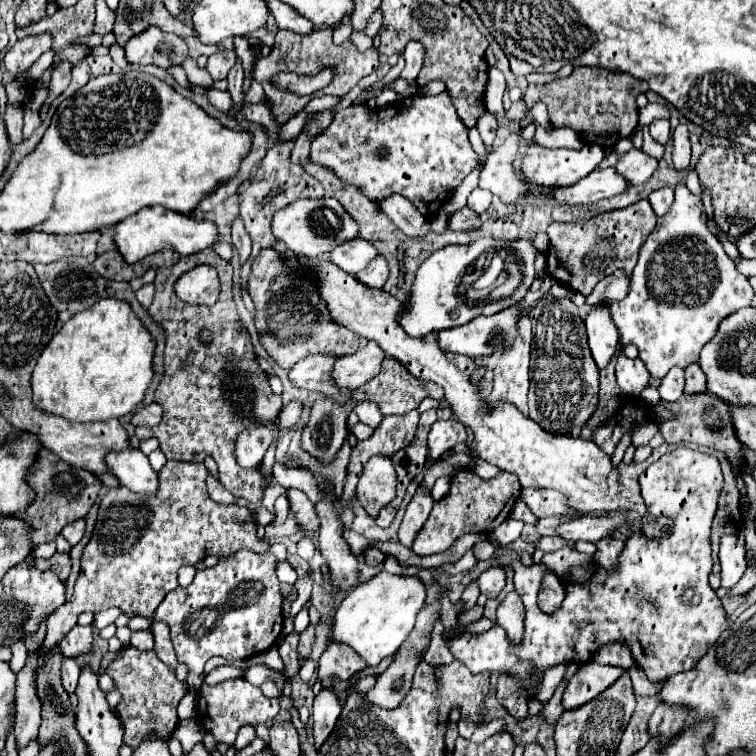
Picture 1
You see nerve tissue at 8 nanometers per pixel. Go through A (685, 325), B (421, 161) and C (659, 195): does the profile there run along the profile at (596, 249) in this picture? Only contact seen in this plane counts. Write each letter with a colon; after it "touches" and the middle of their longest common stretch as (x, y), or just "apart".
A: touches (642, 245)
B: apart
C: touches (651, 207)

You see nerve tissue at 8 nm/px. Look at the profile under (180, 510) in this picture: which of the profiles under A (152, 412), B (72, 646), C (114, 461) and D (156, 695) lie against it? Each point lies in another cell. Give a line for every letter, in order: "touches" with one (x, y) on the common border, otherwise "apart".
A: apart
B: touches (66, 636)
C: touches (142, 492)
D: touches (162, 661)

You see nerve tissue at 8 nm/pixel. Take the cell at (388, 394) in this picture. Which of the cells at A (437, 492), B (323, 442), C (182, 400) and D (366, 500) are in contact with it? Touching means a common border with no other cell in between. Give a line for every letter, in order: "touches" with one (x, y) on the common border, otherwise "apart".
A: apart
B: touches (353, 398)
C: apart
D: apart

